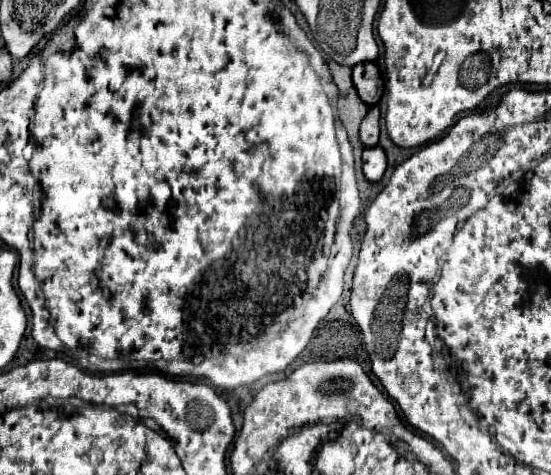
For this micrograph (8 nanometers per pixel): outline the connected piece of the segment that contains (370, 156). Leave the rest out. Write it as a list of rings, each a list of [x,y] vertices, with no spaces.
[[[373,146],[373,148],[363,150],[363,172],[369,182],[381,180],[385,168],[387,168],[387,156],[381,146]]]

